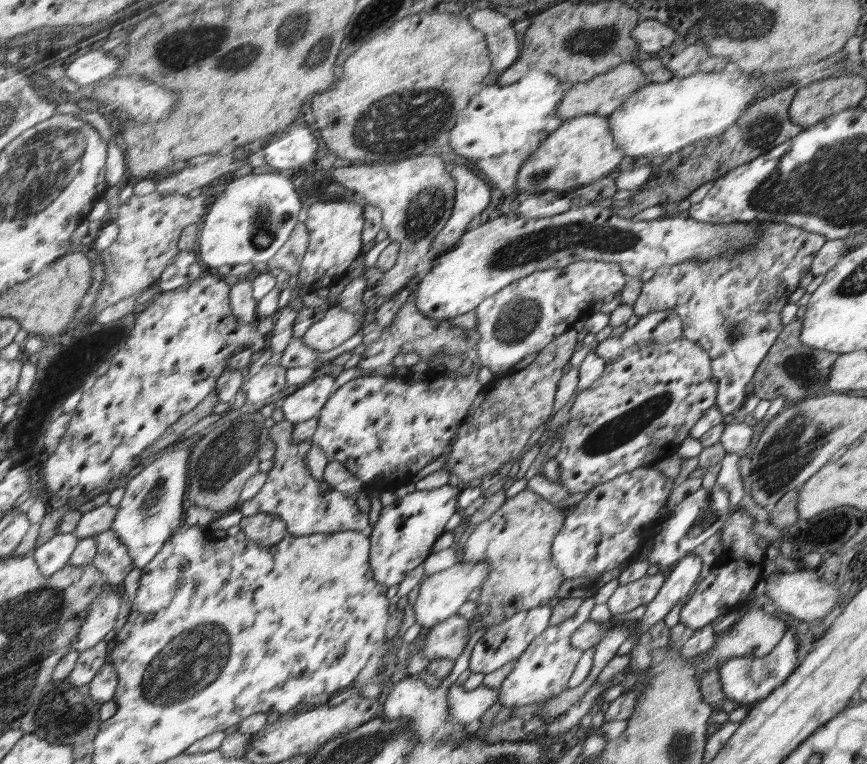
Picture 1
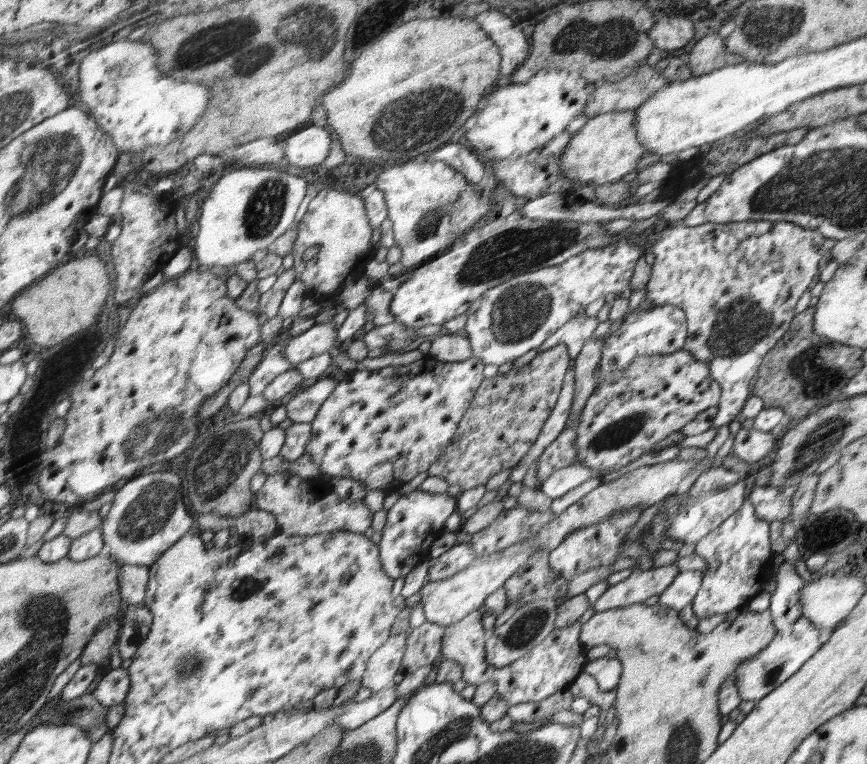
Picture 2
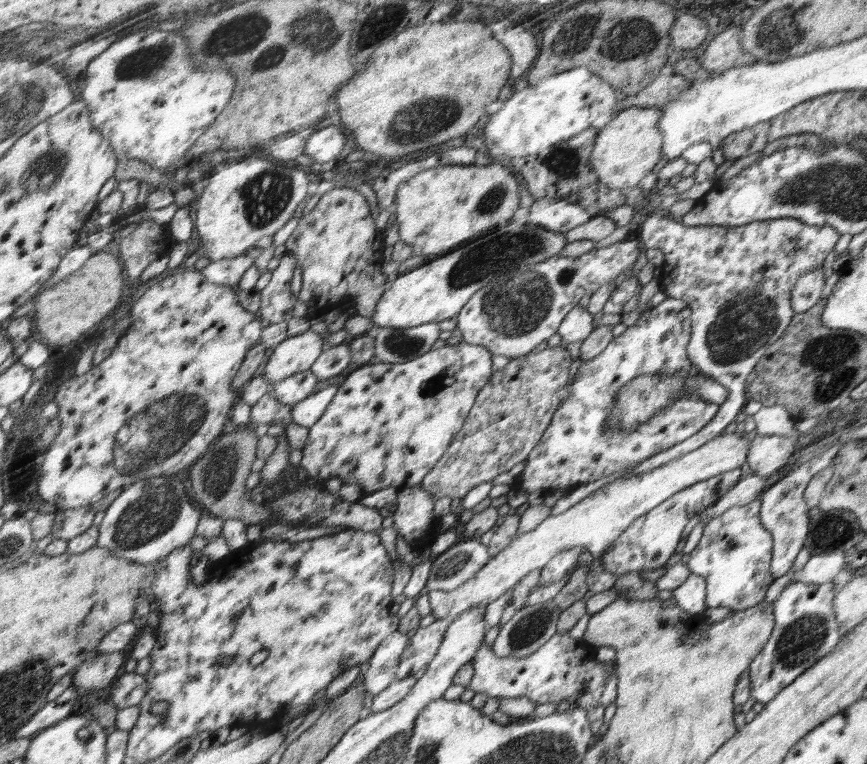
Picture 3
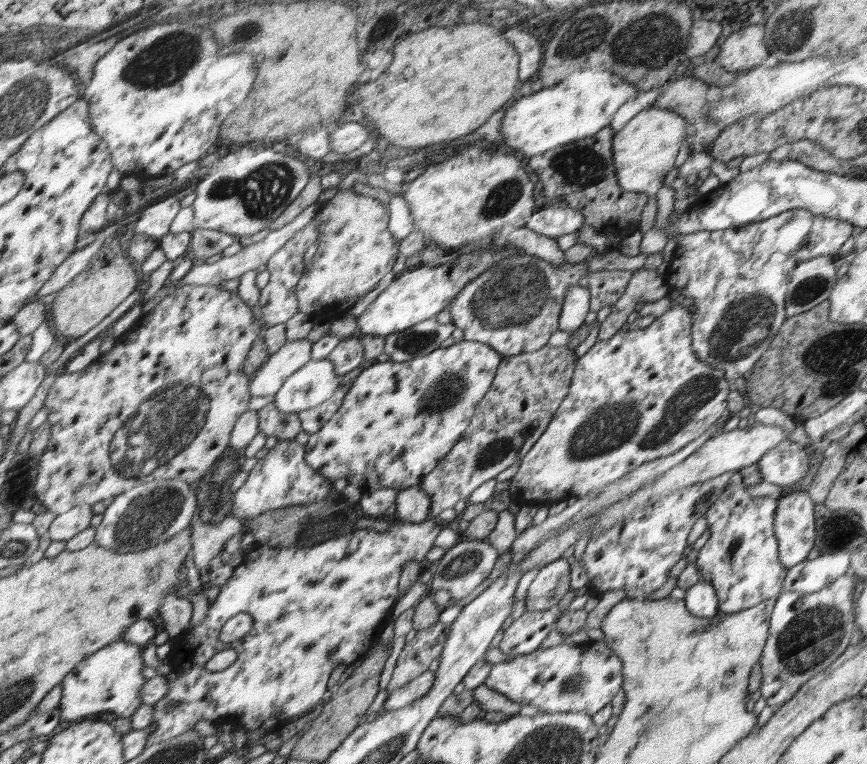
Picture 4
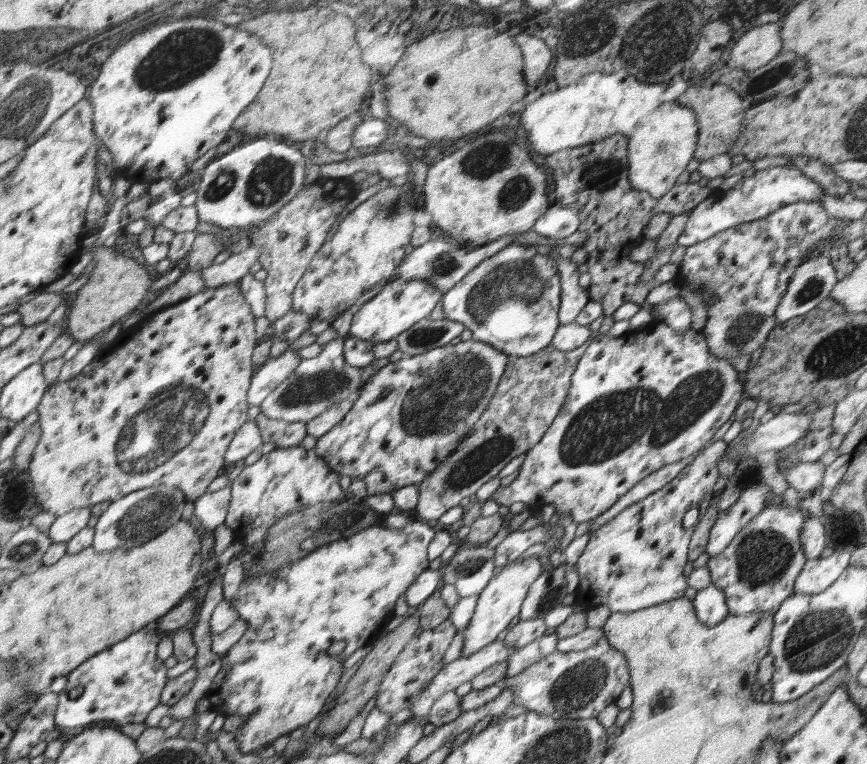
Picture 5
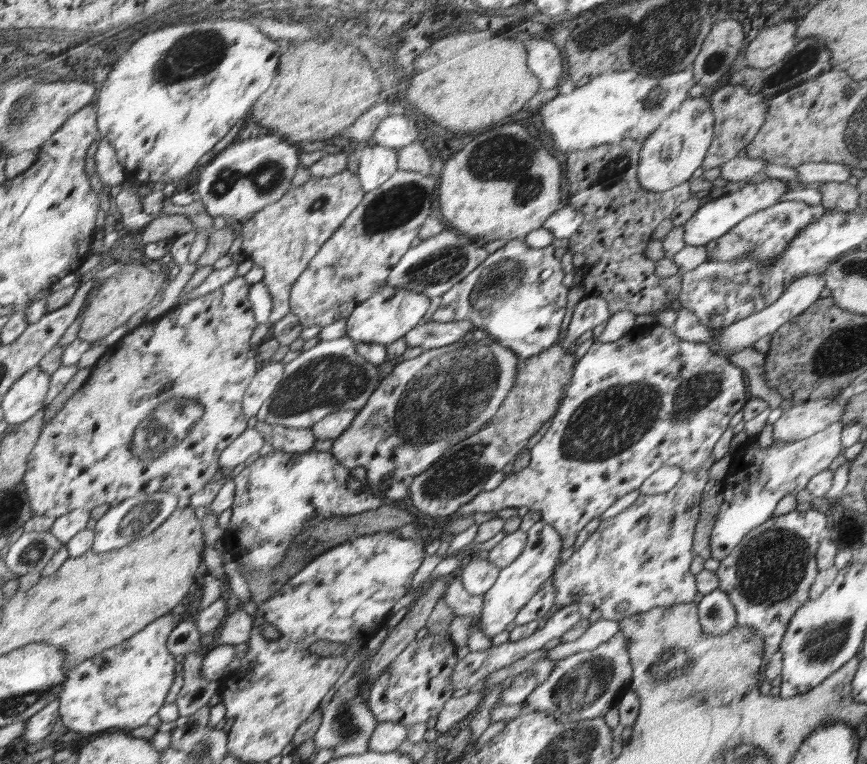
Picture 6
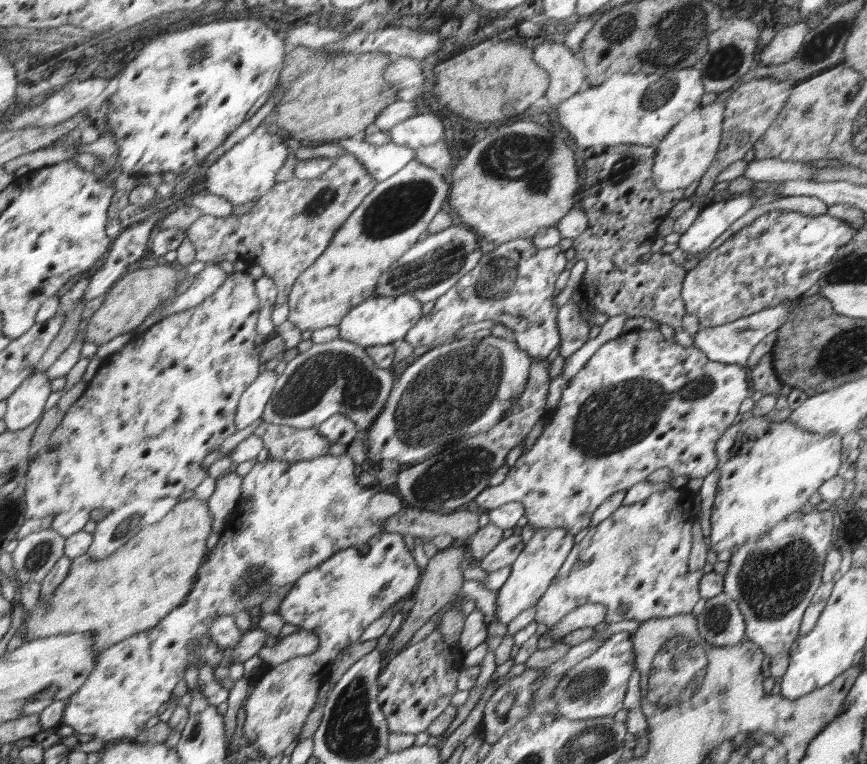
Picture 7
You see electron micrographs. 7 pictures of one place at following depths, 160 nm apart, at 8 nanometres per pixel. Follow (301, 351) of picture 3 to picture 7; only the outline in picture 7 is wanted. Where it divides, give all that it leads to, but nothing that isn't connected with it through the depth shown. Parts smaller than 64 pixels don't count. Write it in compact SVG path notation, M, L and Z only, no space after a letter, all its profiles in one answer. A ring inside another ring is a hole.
M266 369L266 372L262 372L249 384L248 390L240 398L237 414L238 430L250 426L256 419L260 420L275 387L277 377L273 370Z

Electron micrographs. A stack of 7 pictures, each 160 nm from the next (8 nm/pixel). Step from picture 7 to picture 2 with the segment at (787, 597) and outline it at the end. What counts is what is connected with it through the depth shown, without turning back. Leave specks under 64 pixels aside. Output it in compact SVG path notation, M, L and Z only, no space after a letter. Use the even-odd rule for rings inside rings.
M746 499L718 528L696 543L695 553L707 566L703 571L701 588L692 602L698 621L723 612L730 614L730 610L744 604L746 598L756 598L771 576L770 566L774 566L775 560L768 540L768 521L754 514L754 507ZM712 554L714 560L710 560ZM726 554L730 556L726 558Z

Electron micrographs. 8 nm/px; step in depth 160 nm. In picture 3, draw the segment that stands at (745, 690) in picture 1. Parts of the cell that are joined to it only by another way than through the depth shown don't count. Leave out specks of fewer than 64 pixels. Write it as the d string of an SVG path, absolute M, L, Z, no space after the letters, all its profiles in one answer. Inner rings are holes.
M832 581L820 584L806 584L805 582L790 583L773 600L773 616L775 625L765 649L753 661L749 668L751 697L759 703L772 703L782 690L792 684L798 676L804 675L806 671L819 663L826 655L831 654L842 640L840 621L837 620L834 611L834 598L840 591L840 585L834 585Z

